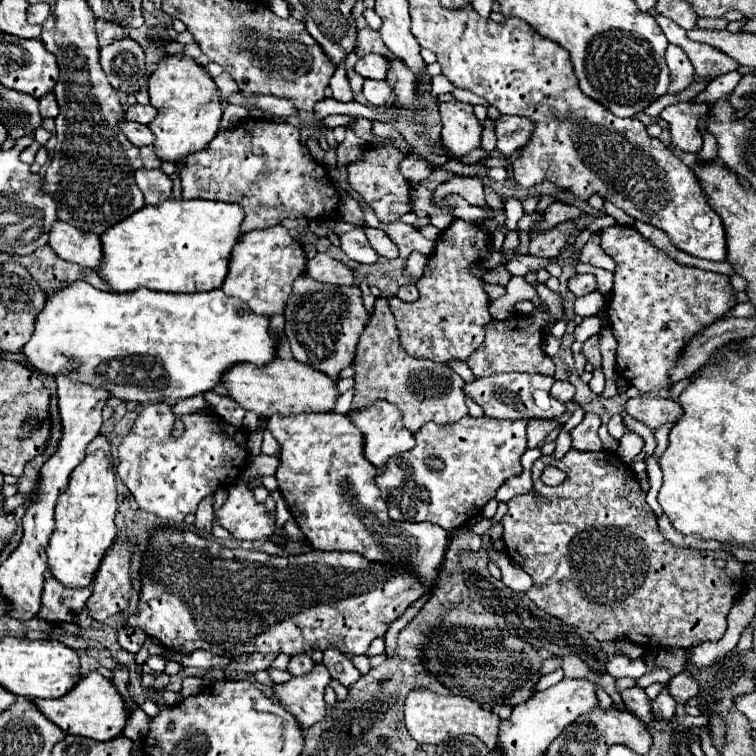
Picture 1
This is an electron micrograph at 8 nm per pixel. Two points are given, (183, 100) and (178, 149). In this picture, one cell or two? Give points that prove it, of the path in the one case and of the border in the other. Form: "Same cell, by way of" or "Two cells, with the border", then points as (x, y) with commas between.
Same cell, by way of (188, 126), (176, 144)

